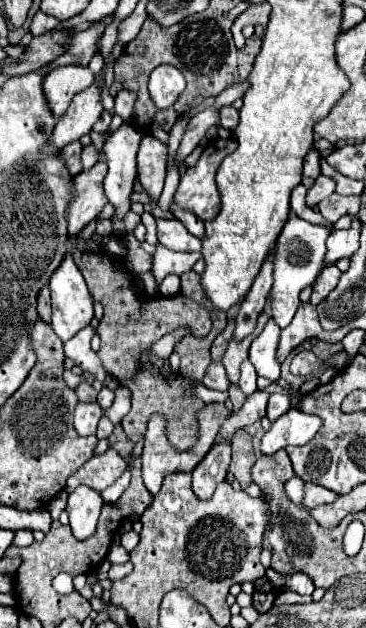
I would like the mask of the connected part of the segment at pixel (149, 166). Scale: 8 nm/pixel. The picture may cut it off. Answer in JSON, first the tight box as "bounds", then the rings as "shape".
{"bounds":[137,134,167,200],"shape":[[[147,134],[141,140],[141,148],[137,154],[137,174],[141,186],[157,200],[163,190],[167,172],[167,144],[159,142],[155,136]]]}

